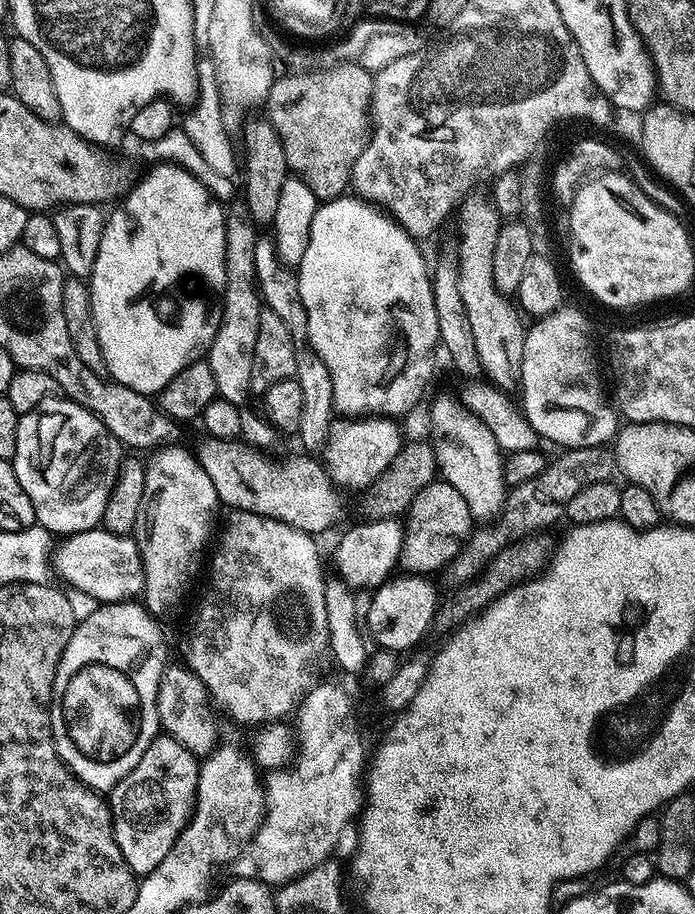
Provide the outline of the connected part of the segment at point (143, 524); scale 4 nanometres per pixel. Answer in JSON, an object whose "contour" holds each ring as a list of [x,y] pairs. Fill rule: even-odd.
{"contour":[[[164,446],[159,450],[151,453],[152,457],[147,457],[144,465],[144,473],[146,474],[146,494],[142,494],[142,510],[140,511],[140,521],[136,524],[134,539],[140,546],[140,557],[142,558],[142,566],[144,567],[144,591],[142,593],[142,603],[153,616],[164,618],[164,615],[183,598],[188,592],[188,587],[192,584],[192,579],[196,576],[196,571],[200,568],[200,559],[203,558],[203,548],[208,544],[208,535],[212,532],[212,519],[216,516],[216,508],[218,509],[218,501],[216,499],[216,491],[214,490],[214,482],[210,482],[210,474],[206,474],[206,470],[200,465],[199,459],[195,455],[192,456],[184,448],[172,448],[176,446]]]}

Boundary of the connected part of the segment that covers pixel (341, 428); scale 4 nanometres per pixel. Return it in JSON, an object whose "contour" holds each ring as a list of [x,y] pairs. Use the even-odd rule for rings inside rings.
{"contour":[[[383,416],[333,419],[322,449],[322,463],[337,489],[349,488],[359,493],[369,488],[382,474],[382,470],[394,462],[402,447],[400,428],[396,424],[399,423],[395,419]]]}

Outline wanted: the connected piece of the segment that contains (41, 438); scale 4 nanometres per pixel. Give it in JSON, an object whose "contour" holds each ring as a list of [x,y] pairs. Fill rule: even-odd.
{"contour":[[[53,398],[21,415],[18,446],[11,462],[14,474],[18,474],[18,482],[22,482],[22,490],[26,490],[26,494],[30,494],[30,502],[34,502],[36,524],[49,534],[71,534],[90,530],[103,521],[106,498],[110,498],[110,490],[114,490],[120,477],[120,465],[125,456],[120,440],[114,438],[114,434],[110,434],[110,430],[106,430],[106,426],[90,410],[67,398]]]}

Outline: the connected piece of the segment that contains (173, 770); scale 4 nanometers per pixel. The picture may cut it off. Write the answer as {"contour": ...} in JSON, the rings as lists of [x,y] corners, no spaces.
{"contour":[[[155,736],[146,746],[146,754],[138,758],[138,766],[130,770],[110,793],[112,829],[118,850],[137,878],[150,875],[170,854],[174,842],[192,819],[196,791],[200,781],[201,761],[173,736]]]}

